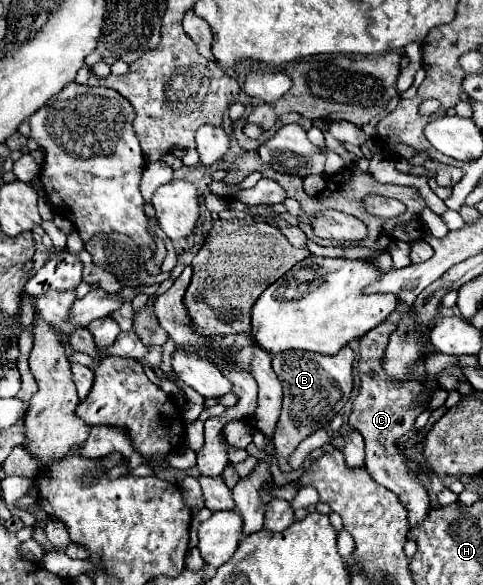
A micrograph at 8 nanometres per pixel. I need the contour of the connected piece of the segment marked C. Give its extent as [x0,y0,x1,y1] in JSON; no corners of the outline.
[350,321,434,527]

